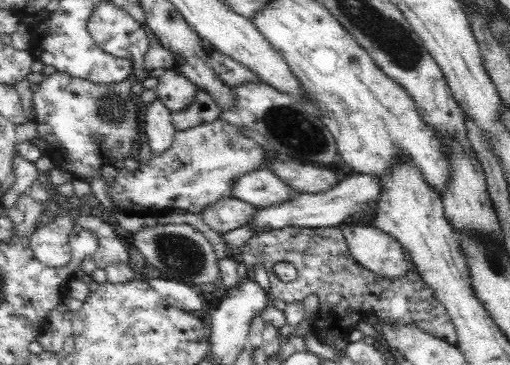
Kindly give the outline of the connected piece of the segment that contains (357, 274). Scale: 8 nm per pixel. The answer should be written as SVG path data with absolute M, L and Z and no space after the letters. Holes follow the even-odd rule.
M285 226L279 229L271 229L263 232L255 232L245 243L243 248L239 249L242 253L244 263L250 273L253 273L255 266L261 264L267 271L271 290L269 296L271 300L280 300L286 304L301 302L316 294L319 297L319 311L313 317L312 333L314 333L322 343L331 338L346 339L348 335L357 329L363 319L376 315L378 321L383 325L409 325L417 327L435 339L443 340L451 345L456 345L456 331L451 317L441 302L434 297L434 293L423 282L416 271L400 277L399 279L383 279L379 275L368 271L353 259L351 251L346 243L346 238L340 227L325 228L305 228L299 226ZM279 262L288 262L297 269L297 279L293 282L282 282L273 273L274 266Z

